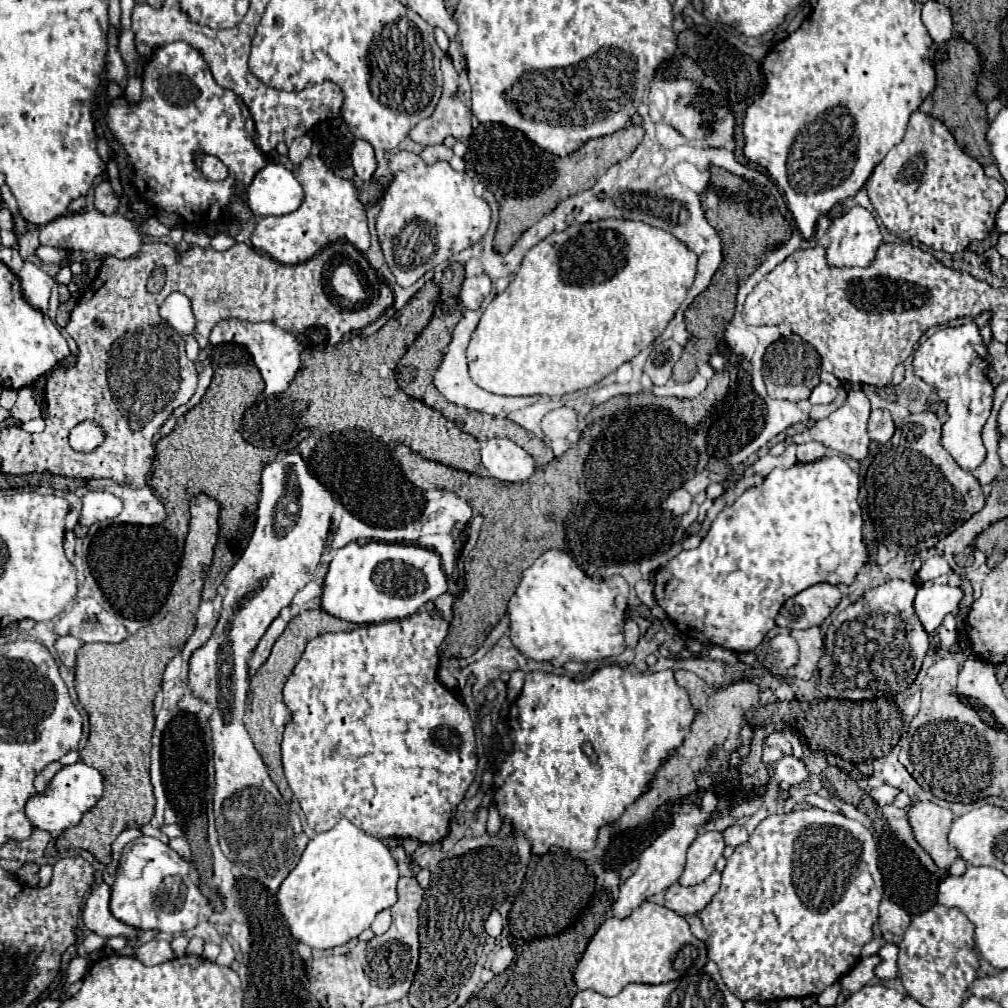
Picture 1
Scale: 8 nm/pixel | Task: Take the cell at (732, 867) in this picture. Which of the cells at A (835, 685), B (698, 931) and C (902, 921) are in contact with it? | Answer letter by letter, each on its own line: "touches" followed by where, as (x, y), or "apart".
A: apart
B: touches (704, 929)
C: touches (878, 908)

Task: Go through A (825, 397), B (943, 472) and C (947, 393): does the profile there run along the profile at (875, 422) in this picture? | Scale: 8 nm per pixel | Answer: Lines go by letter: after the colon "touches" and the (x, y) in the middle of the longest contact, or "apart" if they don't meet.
A: apart
B: touches (890, 438)
C: apart

